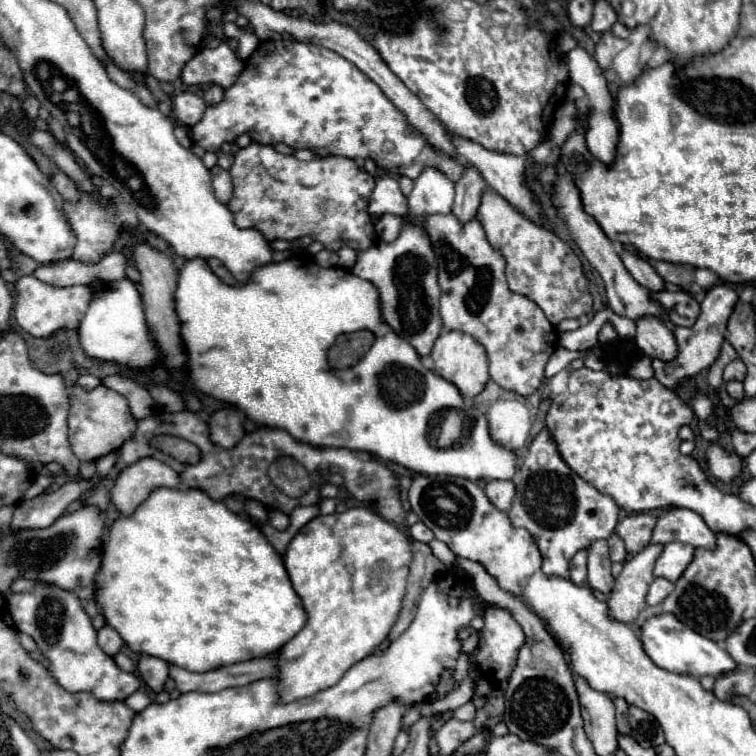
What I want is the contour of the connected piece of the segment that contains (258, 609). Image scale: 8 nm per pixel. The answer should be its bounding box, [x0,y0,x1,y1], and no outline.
[95,487,307,673]

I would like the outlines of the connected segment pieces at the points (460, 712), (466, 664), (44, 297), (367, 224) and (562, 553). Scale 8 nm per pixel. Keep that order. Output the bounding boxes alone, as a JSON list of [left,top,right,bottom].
[[455,701,476,721],[453,655,471,687],[15,277,93,339],[227,143,377,251],[507,427,619,579]]

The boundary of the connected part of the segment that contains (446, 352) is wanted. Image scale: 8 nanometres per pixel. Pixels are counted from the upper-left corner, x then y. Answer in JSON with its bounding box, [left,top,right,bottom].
[431,331,489,397]

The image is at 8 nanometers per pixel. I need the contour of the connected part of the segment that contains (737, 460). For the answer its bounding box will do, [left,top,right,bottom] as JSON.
[705,443,743,483]

